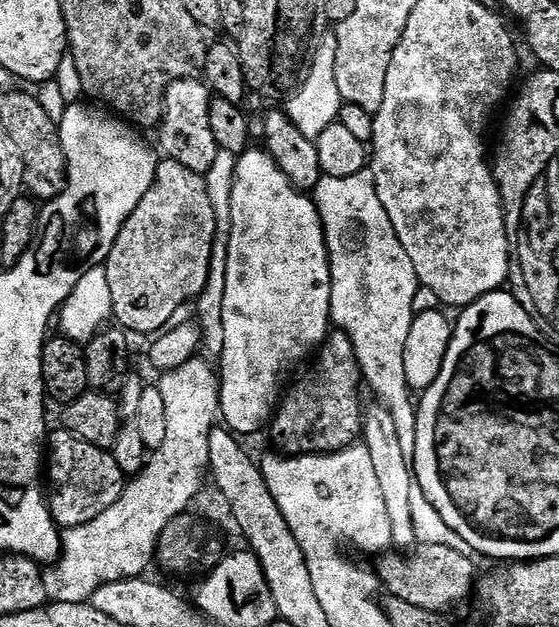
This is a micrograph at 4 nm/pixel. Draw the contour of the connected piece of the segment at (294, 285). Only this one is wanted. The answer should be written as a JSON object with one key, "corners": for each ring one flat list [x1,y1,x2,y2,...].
{"corners":[[254,146,238,157,236,178,232,186,232,222,230,223,230,237,228,238,228,262,226,263,226,277,228,283,224,289,224,350,220,354,222,368,220,367,220,383,218,386,220,416,225,427,239,437,250,436,267,427,268,421,273,417,279,403,280,393,287,383,286,375,309,354,321,349,332,328,330,319,330,299,332,298,332,278,330,277,330,259,326,250,326,235,322,230,322,219,318,213,318,205,305,191,296,189,288,182,288,178,276,166,270,153,261,147]]}

